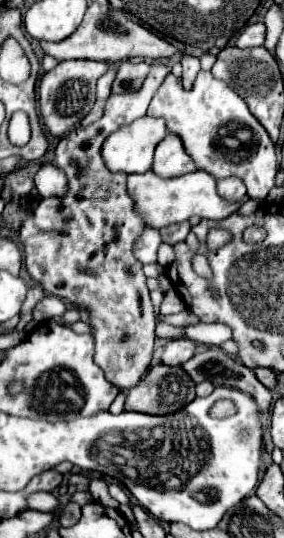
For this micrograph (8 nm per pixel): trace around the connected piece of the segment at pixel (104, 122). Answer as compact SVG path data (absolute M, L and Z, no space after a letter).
M155 62L137 92L111 94L105 114L93 126L73 128L55 148L57 166L67 174L69 194L65 198L43 198L33 216L21 222L19 240L23 244L23 264L45 292L65 298L87 314L95 330L95 362L107 380L119 390L139 384L153 358L155 310L145 284L141 264L133 258L133 242L147 228L133 210L133 200L125 190L127 174L105 170L101 144L109 134L145 116L147 106L169 74L169 66Z

